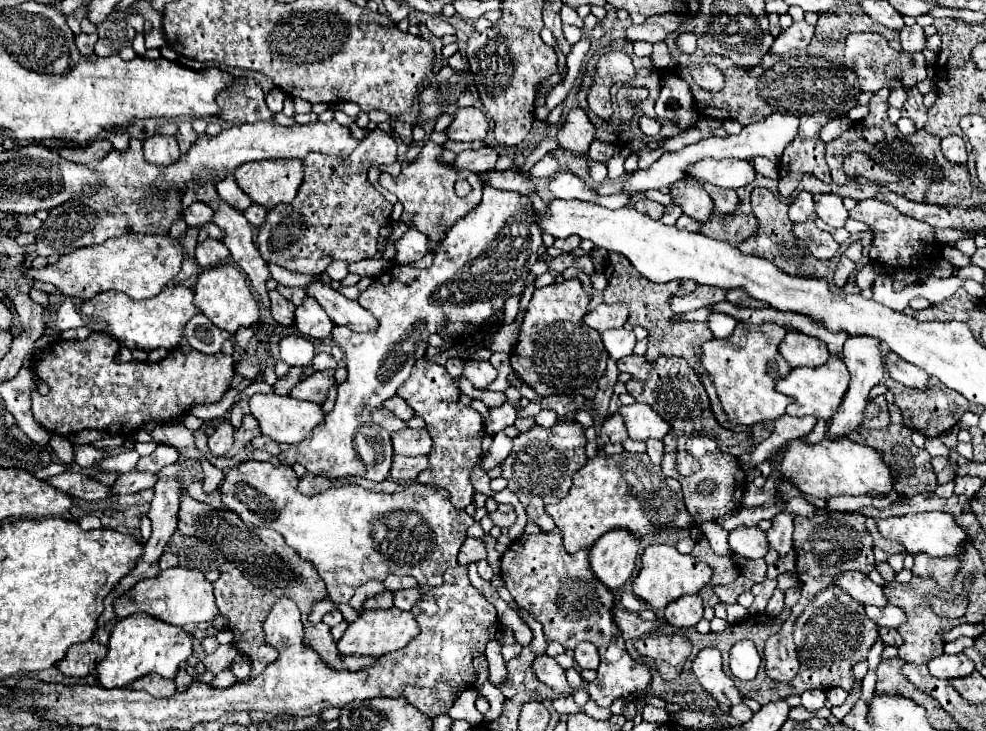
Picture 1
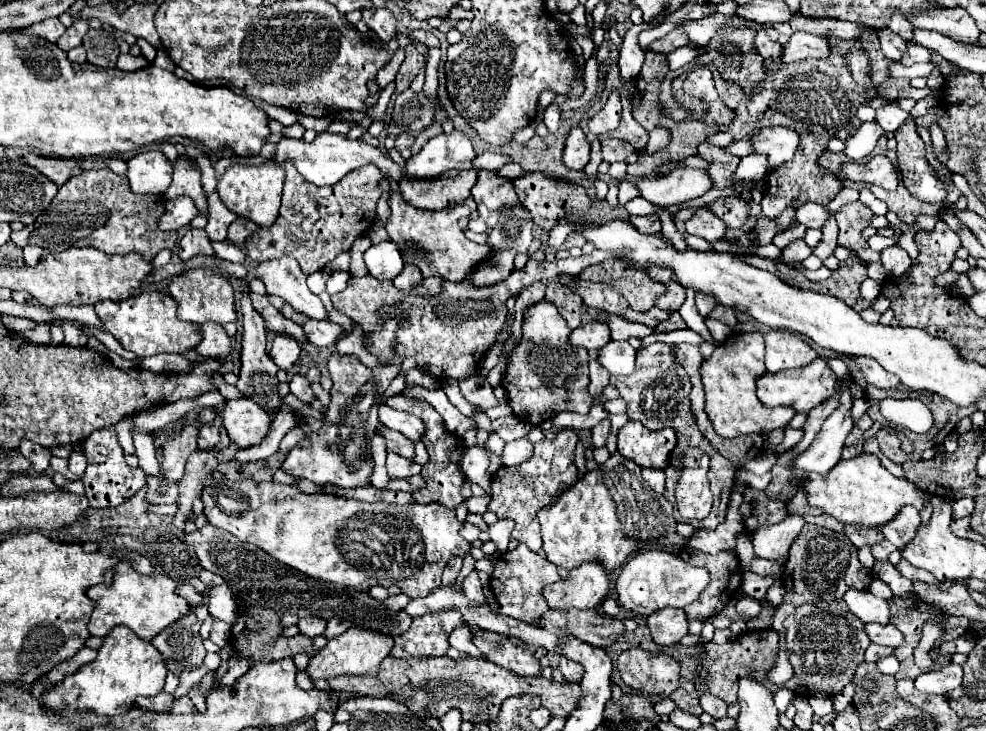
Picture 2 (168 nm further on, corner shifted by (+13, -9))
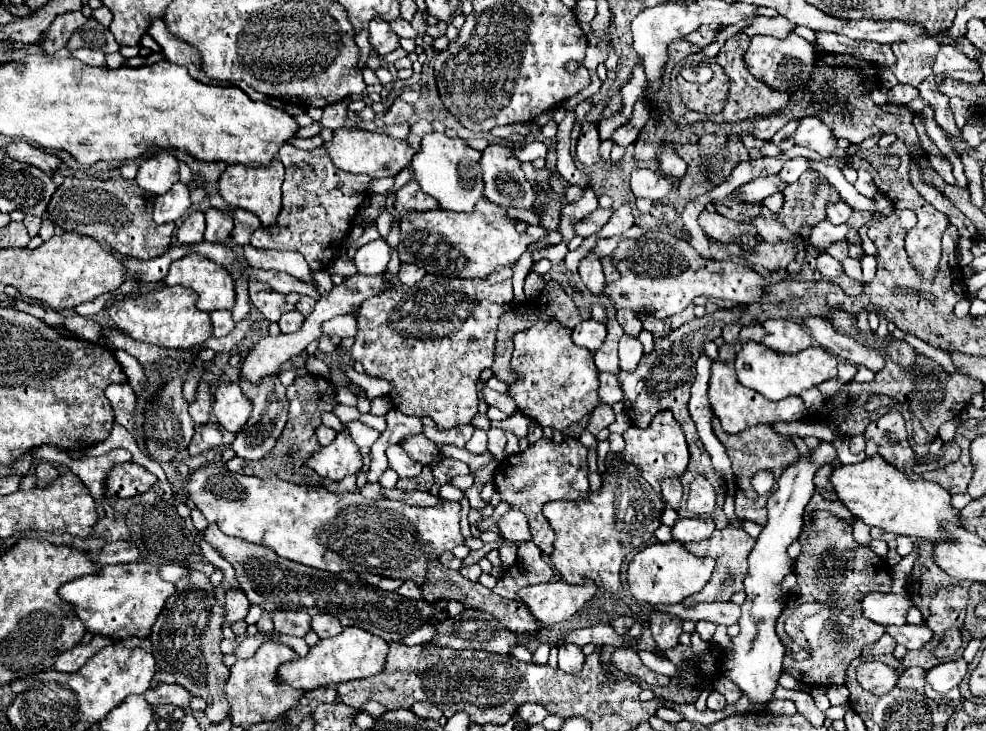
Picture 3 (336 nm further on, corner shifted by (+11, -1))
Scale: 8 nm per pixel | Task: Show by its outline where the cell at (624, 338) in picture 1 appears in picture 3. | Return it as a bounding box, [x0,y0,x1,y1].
[619,336,643,372]

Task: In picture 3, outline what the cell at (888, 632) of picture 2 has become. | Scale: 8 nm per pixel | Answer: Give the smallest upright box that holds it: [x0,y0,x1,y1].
[887,626,935,650]

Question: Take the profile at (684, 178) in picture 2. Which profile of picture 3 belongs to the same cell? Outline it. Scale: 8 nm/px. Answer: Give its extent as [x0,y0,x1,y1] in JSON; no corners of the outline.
[631,170,673,200]

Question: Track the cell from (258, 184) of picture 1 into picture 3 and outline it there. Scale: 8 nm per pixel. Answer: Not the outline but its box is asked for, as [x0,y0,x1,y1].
[217,160,283,226]

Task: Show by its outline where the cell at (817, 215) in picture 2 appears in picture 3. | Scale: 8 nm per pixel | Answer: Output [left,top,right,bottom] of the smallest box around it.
[827,200,853,224]

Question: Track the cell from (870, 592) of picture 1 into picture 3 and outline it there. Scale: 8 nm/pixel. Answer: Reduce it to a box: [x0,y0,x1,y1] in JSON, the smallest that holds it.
[861,592,911,626]

